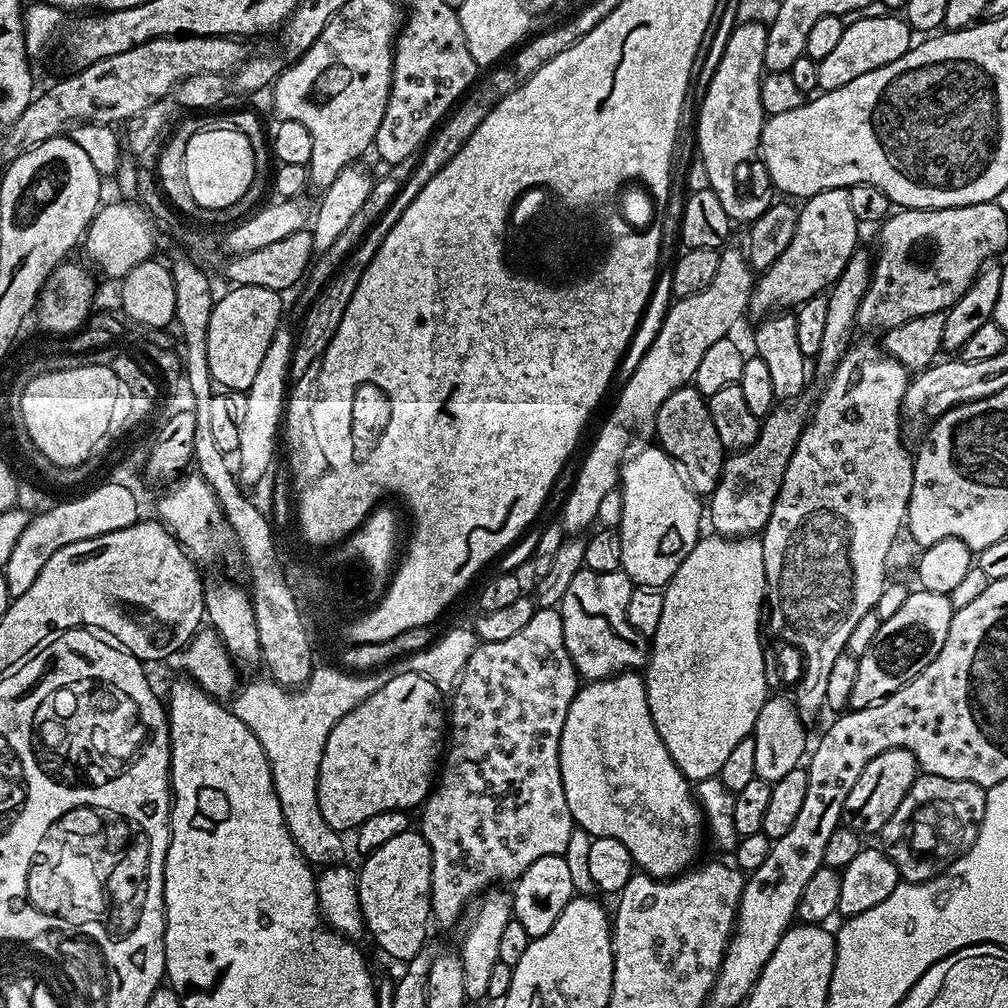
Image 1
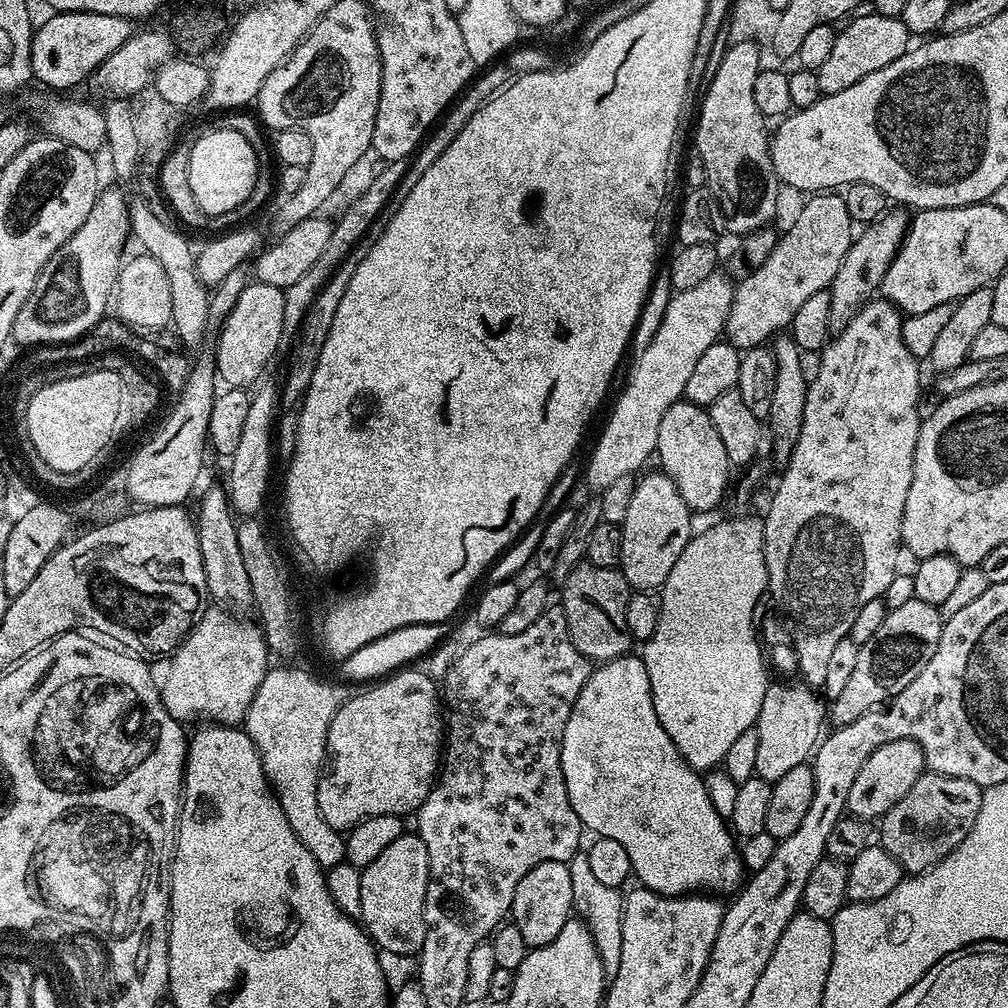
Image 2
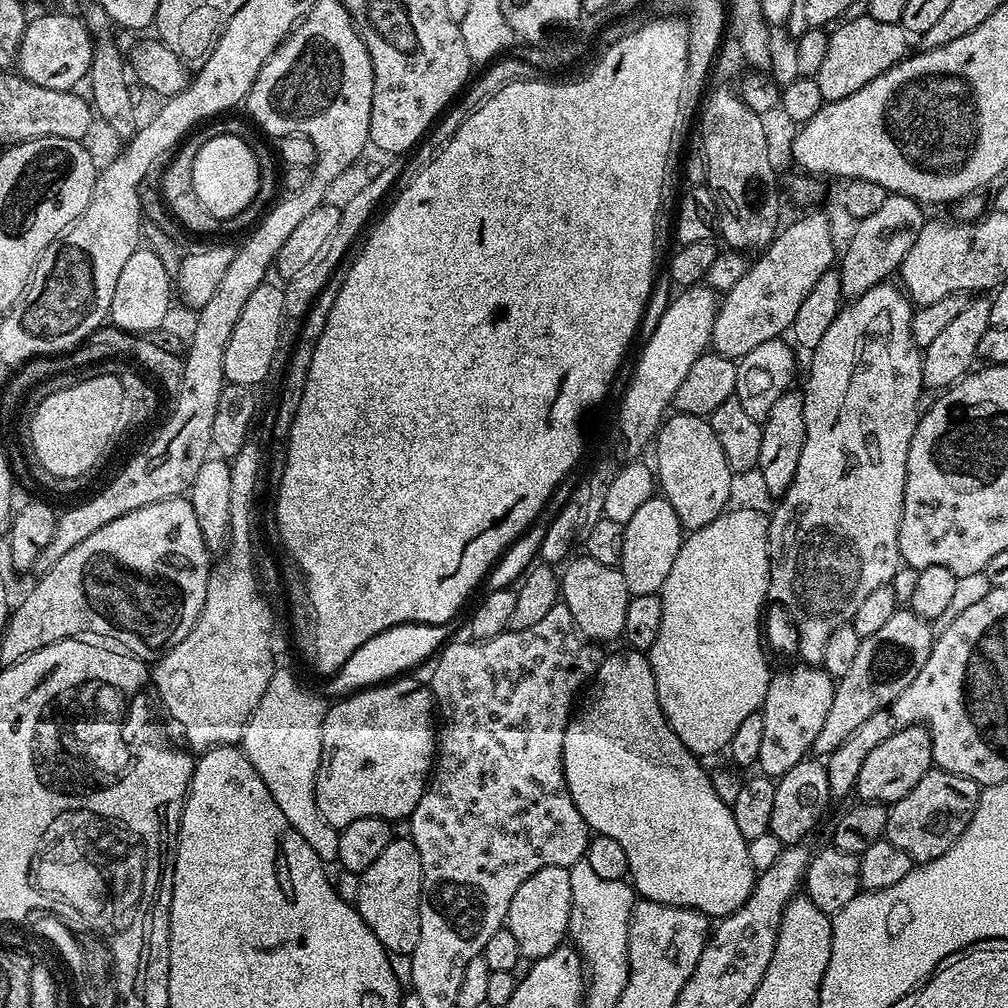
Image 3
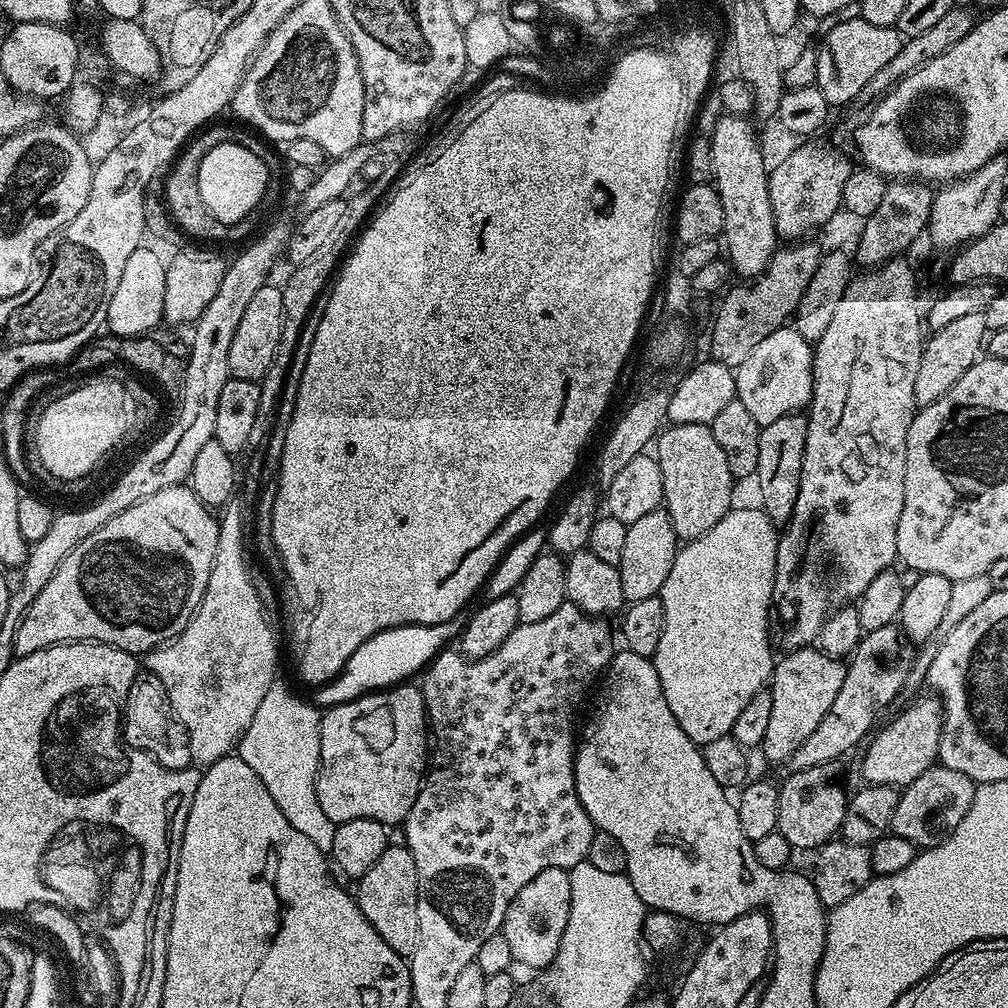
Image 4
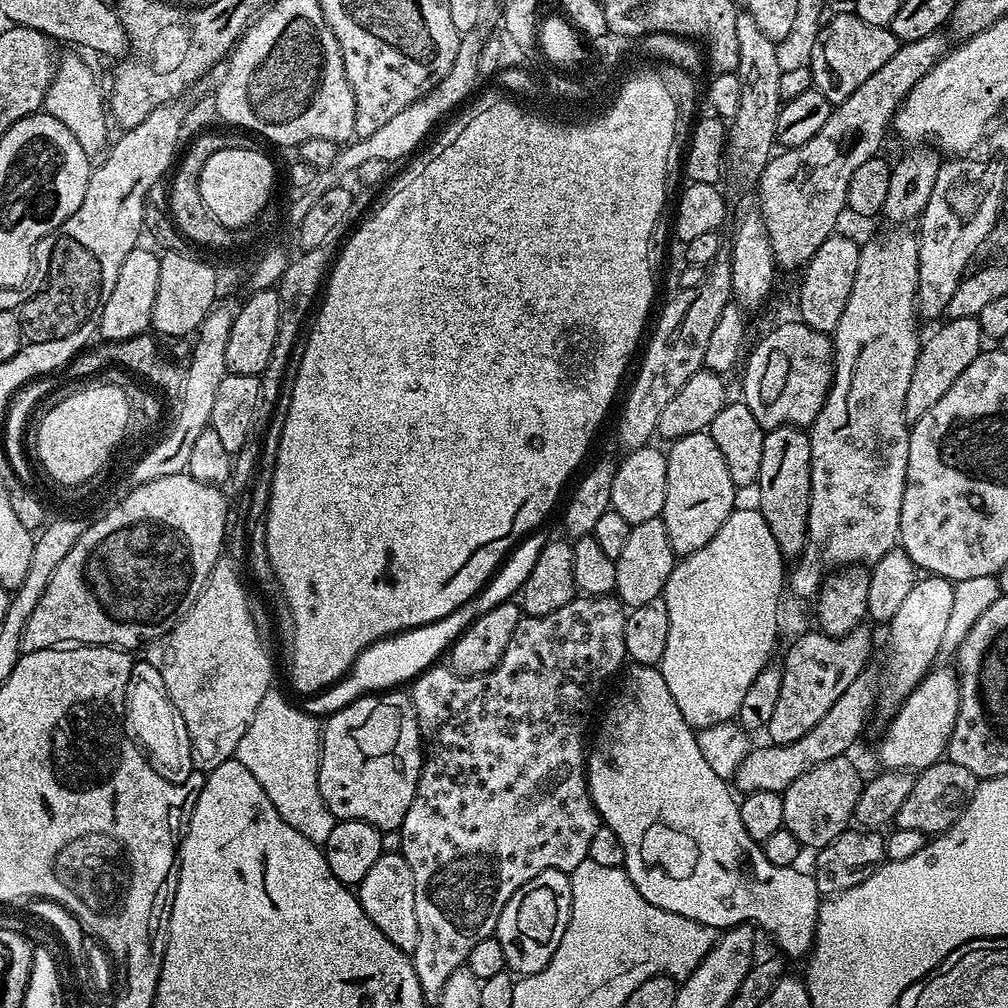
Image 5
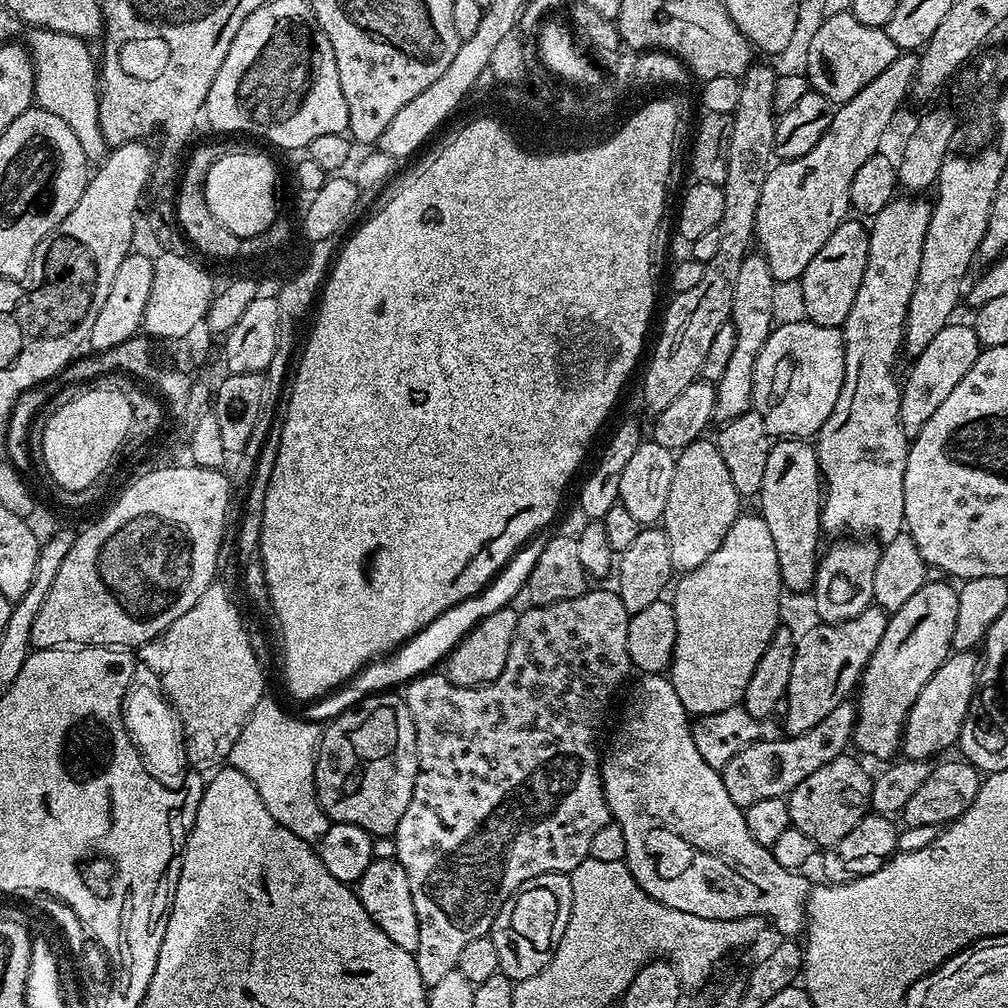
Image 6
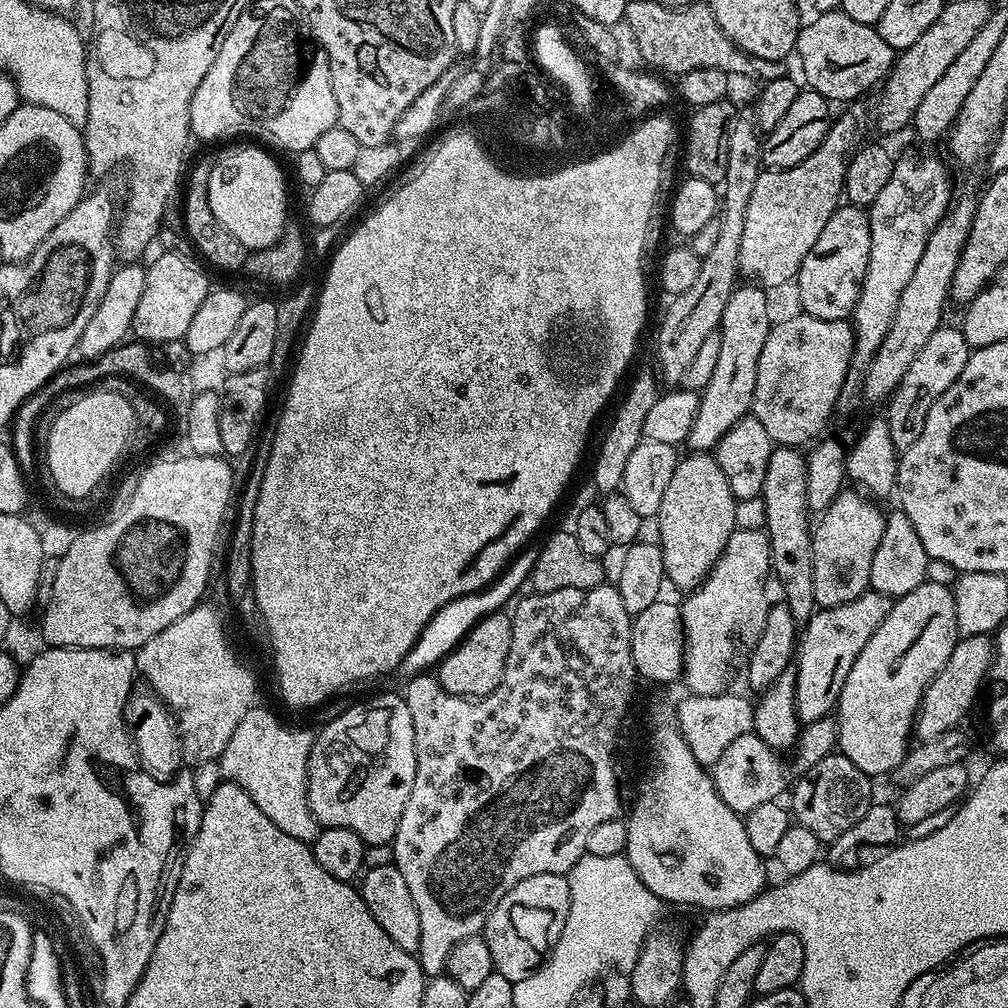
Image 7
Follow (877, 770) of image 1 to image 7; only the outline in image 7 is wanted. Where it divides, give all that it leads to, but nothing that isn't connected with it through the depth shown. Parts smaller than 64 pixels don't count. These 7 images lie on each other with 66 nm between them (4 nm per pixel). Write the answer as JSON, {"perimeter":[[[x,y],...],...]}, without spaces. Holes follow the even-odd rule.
{"perimeter":[[[966,636],[957,639],[954,650],[942,666],[942,670],[930,682],[920,703],[920,710],[914,725],[914,736],[923,742],[930,738],[938,738],[938,734],[946,734],[946,730],[961,727],[965,722],[964,715],[972,708],[976,695],[981,695],[985,687],[988,671],[992,668],[994,644],[988,636]]]}

